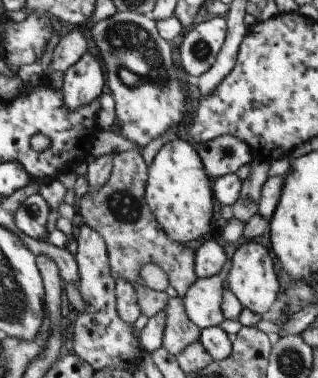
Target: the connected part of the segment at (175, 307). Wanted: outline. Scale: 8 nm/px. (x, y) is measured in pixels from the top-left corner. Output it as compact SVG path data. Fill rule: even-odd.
M180 297L168 298L164 306L164 330L161 347L171 356L180 354L188 344L198 341L198 329L184 314Z

